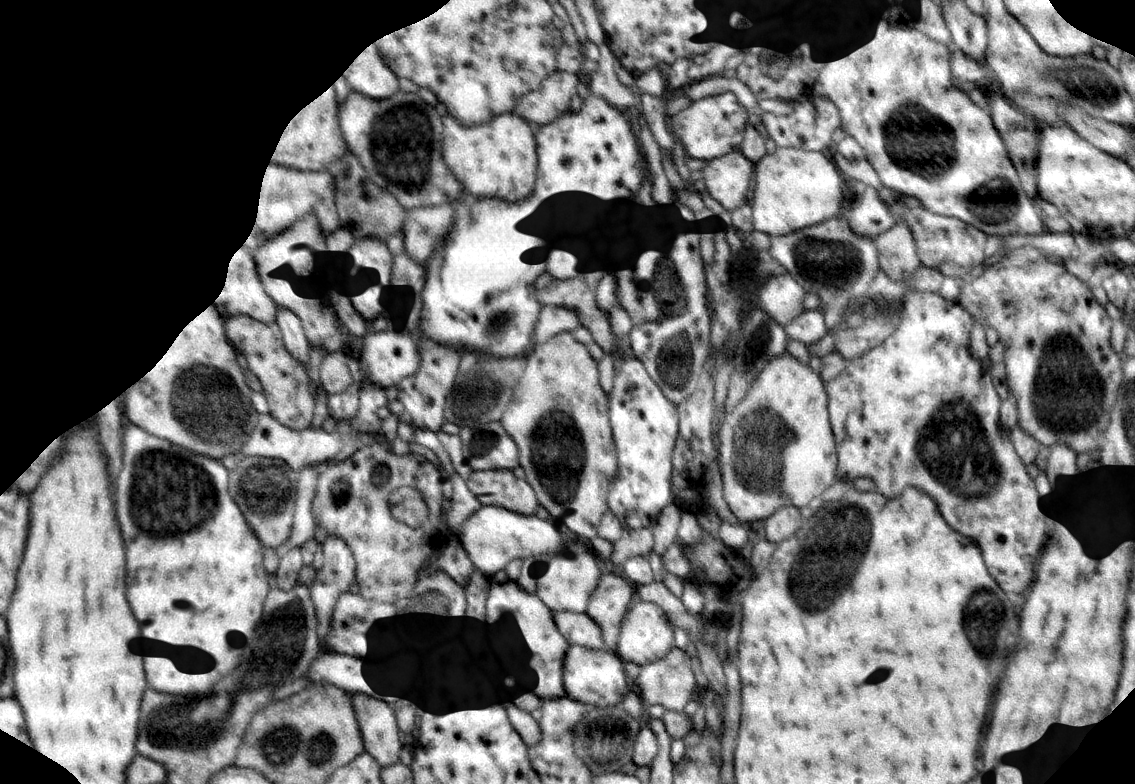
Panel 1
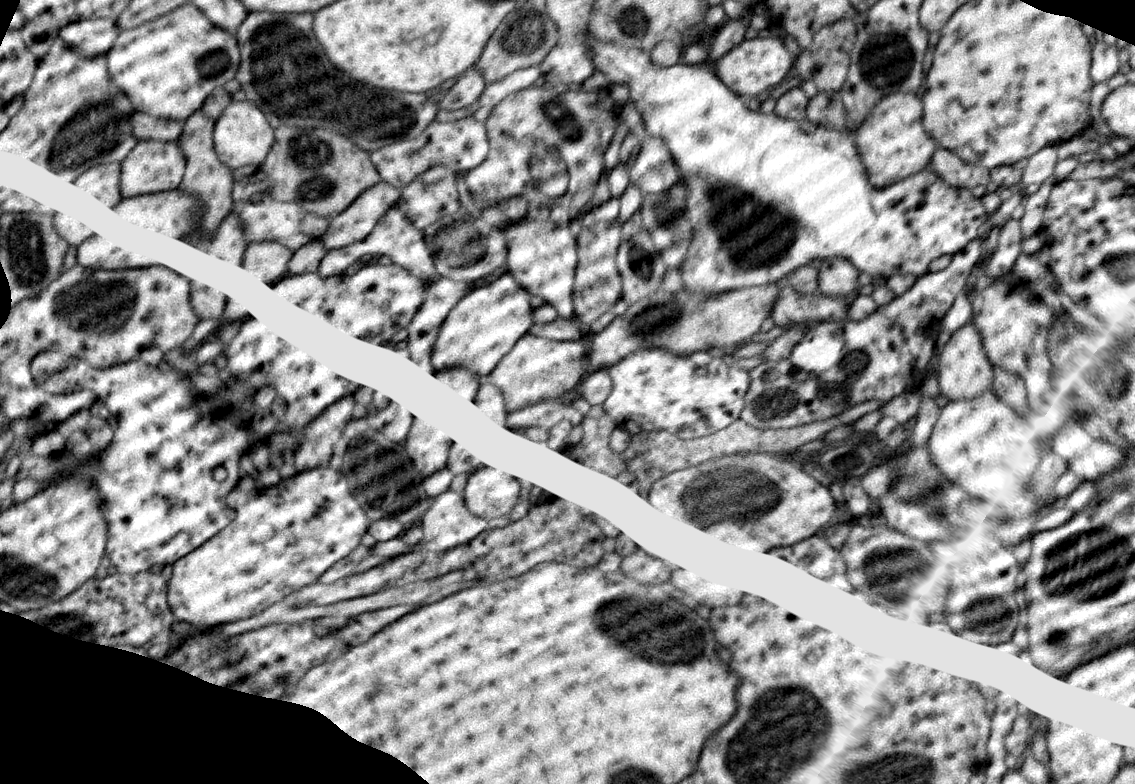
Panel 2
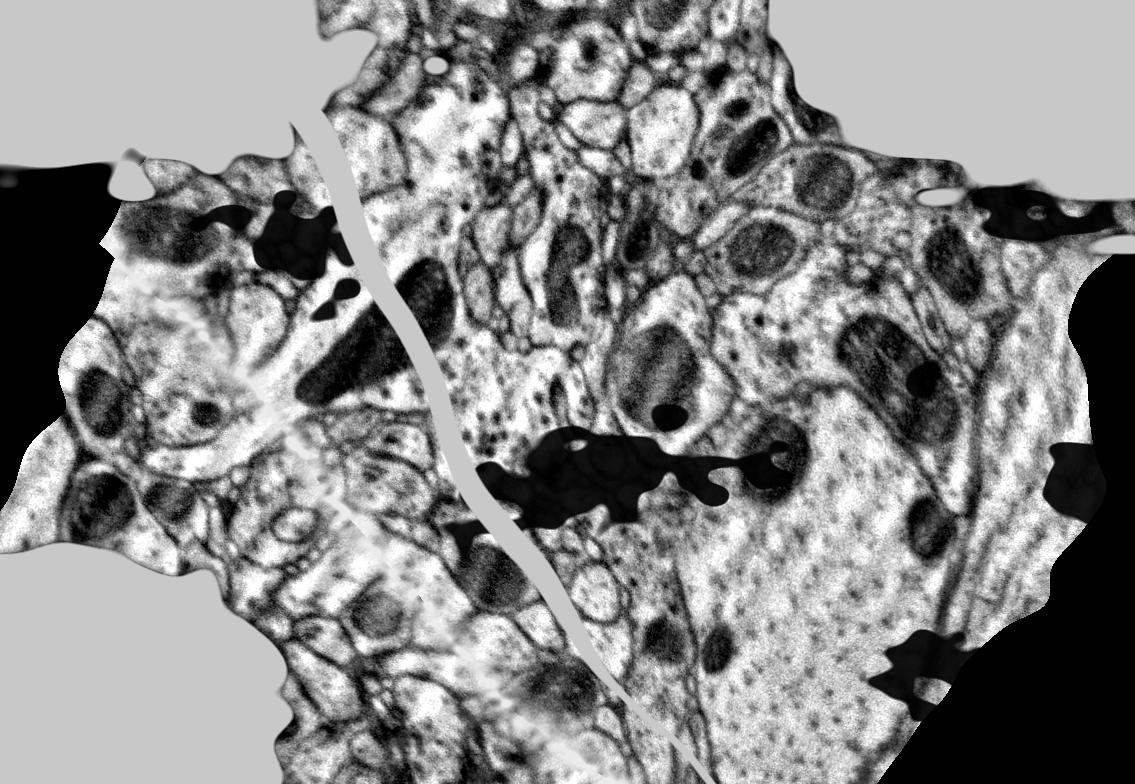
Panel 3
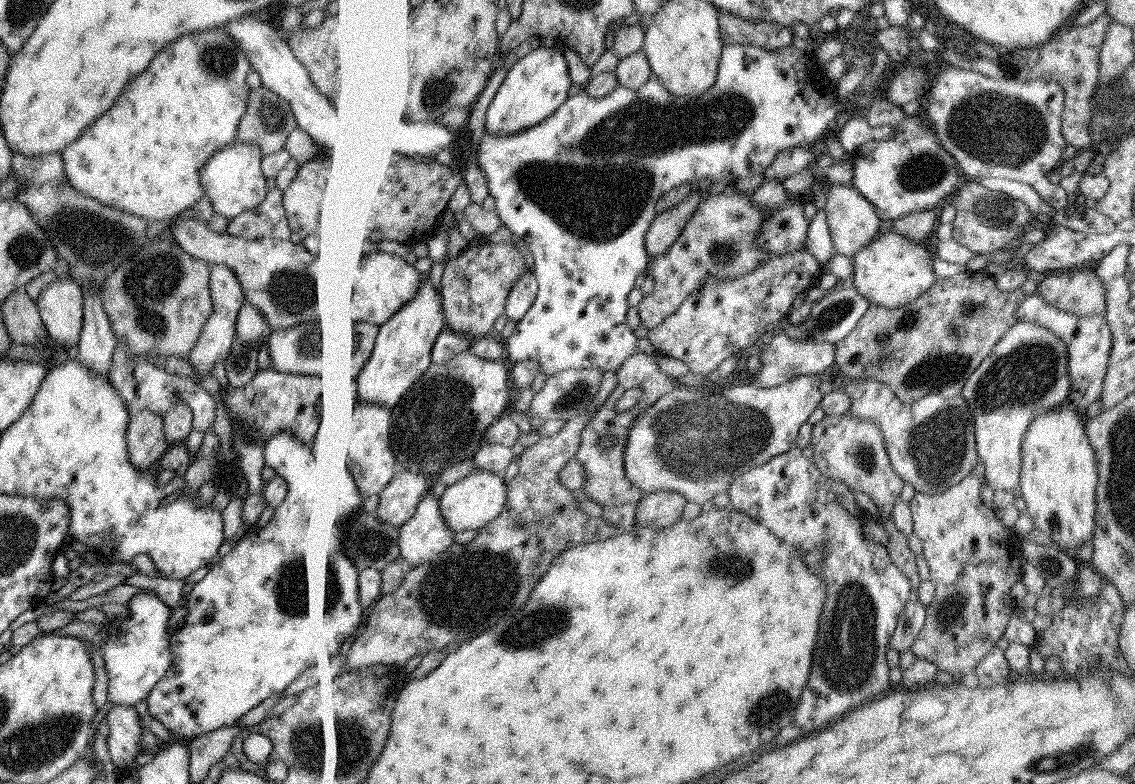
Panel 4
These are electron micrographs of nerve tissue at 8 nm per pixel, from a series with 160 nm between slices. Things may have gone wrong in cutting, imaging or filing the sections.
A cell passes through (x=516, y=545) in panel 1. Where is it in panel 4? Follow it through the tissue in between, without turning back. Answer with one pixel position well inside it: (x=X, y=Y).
(x=288, y=284)

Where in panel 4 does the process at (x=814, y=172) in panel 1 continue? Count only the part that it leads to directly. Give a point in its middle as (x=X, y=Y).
(x=894, y=272)

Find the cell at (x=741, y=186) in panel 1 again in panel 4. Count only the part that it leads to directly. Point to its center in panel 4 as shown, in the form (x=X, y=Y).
(x=854, y=224)

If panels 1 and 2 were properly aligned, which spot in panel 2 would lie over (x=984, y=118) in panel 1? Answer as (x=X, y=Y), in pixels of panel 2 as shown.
(x=1134, y=613)

